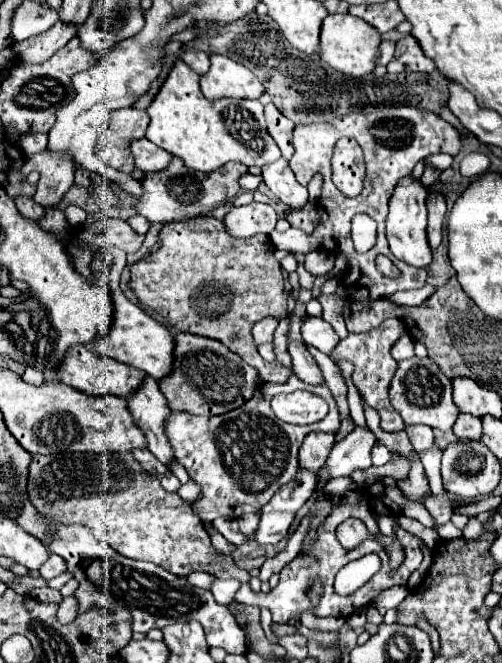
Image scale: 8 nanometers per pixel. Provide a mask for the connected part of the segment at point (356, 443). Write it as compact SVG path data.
M356 426L342 442L334 444L324 468L318 470L318 476L350 476L354 470L364 470L372 466L370 450L376 444L376 436L368 426Z

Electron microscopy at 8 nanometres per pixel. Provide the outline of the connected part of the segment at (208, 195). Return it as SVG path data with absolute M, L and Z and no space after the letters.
M172 158L172 164L156 174L146 174L142 180L144 196L138 198L138 214L146 216L152 224L156 222L180 222L194 216L210 214L216 206L230 202L240 192L240 176L244 176L248 168L238 162L230 162L216 172L194 172L186 168L180 158Z

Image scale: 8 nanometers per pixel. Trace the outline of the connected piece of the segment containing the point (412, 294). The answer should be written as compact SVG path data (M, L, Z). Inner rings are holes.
M430 284L418 288L418 290L402 290L402 292L394 292L390 296L386 296L386 300L390 300L396 306L420 306L424 304L424 300L430 296L430 292L434 292L434 288Z

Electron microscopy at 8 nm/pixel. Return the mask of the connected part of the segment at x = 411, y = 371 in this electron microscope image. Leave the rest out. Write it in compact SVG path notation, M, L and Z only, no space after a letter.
M412 356L400 360L390 382L390 402L400 412L408 424L426 424L438 430L450 430L458 418L458 406L452 402L452 380L440 372L440 368L430 358Z

